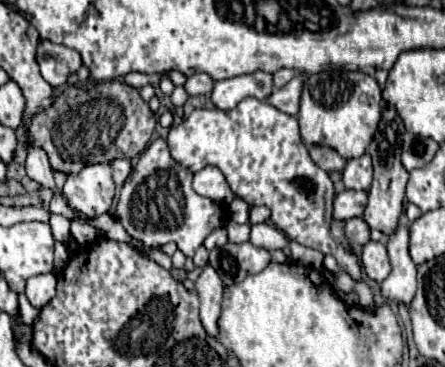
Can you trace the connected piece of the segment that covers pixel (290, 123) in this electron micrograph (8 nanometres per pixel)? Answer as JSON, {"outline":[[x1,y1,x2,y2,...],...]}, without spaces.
{"outline":[[246,98,234,110,194,110,182,124,172,126,166,140,170,156,176,162,190,172,198,172,210,164,218,166,234,194,250,206,268,206,272,212,270,220,290,240,332,252,340,270,350,274,356,282,362,280,358,258,346,248,350,242,344,236,344,220,332,216,334,184,328,172,312,162,300,138,296,118,280,112,268,102]]}

